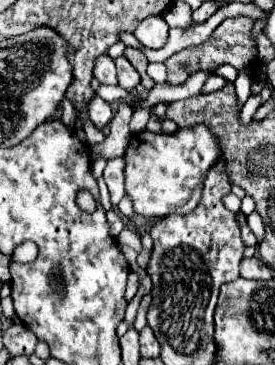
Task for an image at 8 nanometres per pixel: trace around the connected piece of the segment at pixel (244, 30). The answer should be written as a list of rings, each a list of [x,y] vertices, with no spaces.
[[[235,17],[235,19],[225,19],[207,41],[203,41],[197,47],[189,47],[183,51],[177,51],[175,55],[171,55],[165,61],[167,67],[167,85],[179,85],[179,63],[187,63],[193,71],[205,69],[205,71],[215,71],[219,65],[229,63],[235,69],[243,69],[249,67],[253,63],[253,41],[249,37],[253,27],[253,19],[251,17]]]

